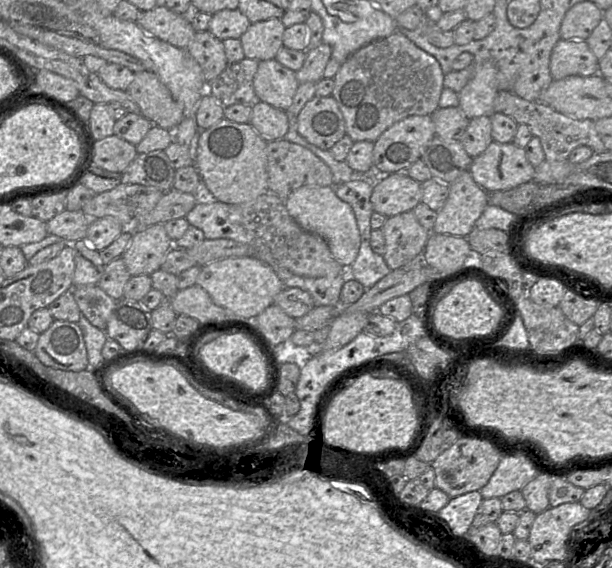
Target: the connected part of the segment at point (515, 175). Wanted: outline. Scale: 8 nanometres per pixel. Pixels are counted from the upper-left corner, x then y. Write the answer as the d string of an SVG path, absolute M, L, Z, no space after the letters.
M492 141L482 154L472 159L469 171L477 185L486 192L495 192L513 189L533 181L535 167L528 161L523 148L513 142L501 144Z

